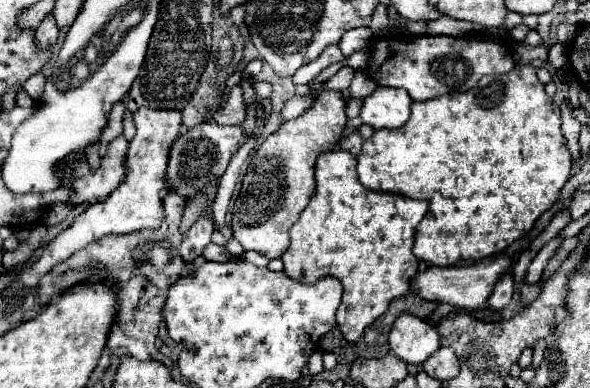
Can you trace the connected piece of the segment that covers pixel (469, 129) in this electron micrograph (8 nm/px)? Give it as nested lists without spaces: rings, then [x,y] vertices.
[[[518,65],[506,75],[486,75],[486,77],[482,77],[478,81],[478,85],[474,89],[466,91],[466,93],[452,93],[452,95],[442,95],[442,97],[430,99],[430,101],[412,103],[412,115],[400,129],[380,129],[370,139],[364,141],[362,151],[358,155],[358,177],[360,177],[360,183],[366,189],[372,189],[372,191],[378,191],[378,193],[406,195],[410,199],[426,199],[430,203],[428,215],[416,227],[416,235],[414,235],[414,255],[420,261],[426,261],[426,263],[432,263],[432,265],[438,265],[438,267],[448,267],[448,265],[454,265],[462,259],[478,261],[478,259],[484,259],[488,255],[506,251],[514,241],[522,239],[536,225],[536,221],[540,219],[540,215],[544,211],[548,211],[558,201],[564,183],[572,175],[570,173],[572,171],[572,157],[570,157],[570,151],[566,147],[560,125],[562,125],[560,107],[552,101],[552,97],[546,95],[544,85],[536,77],[536,69],[532,65]]]

